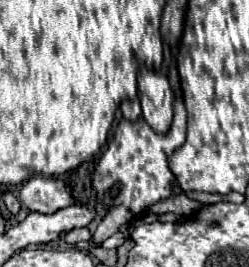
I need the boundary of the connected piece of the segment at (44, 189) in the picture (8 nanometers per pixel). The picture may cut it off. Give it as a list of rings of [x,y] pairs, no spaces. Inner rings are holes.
[[[35,175],[19,190],[21,202],[39,214],[55,214],[73,204],[71,188],[59,178]]]

